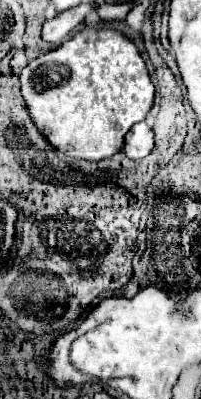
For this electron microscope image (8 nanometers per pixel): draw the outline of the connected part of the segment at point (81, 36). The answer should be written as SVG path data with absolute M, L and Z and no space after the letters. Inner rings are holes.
M82 29L58 49L48 51L48 55L42 57L42 63L34 61L26 65L20 73L20 85L36 129L68 157L102 161L118 153L124 145L122 151L128 159L142 159L154 147L150 127L138 123L144 121L152 107L154 85L136 45L120 31ZM40 71L46 71L60 85L42 89L34 87L36 81L32 77L40 75Z

